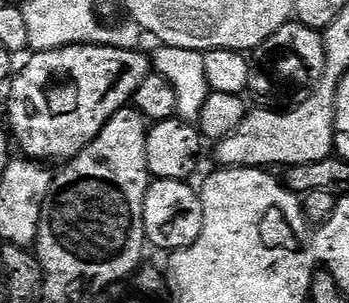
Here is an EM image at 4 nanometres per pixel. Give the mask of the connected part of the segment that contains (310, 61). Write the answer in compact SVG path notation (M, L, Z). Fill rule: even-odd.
M296 20L285 22L264 44L260 44L249 55L249 97L255 98L259 107L285 112L295 110L320 84L320 76L326 71L324 40L319 31L308 28Z

